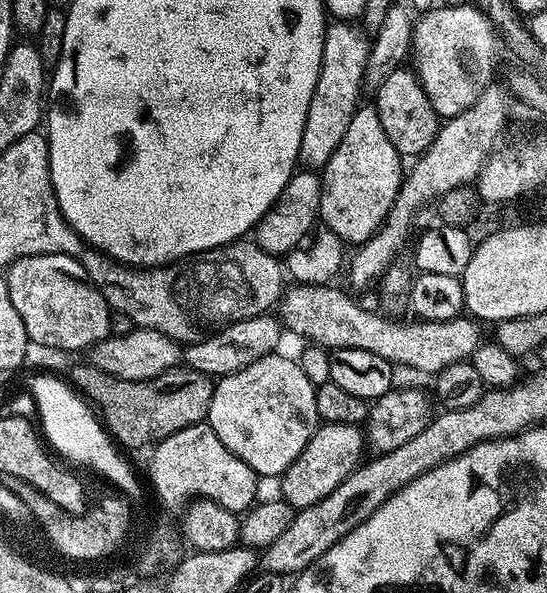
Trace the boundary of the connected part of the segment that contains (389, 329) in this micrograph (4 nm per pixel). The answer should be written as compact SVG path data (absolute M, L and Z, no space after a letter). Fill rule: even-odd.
M296 284L283 293L278 305L278 316L283 327L296 336L305 336L305 341L329 350L353 348L370 350L389 360L394 366L413 368L416 372L435 374L456 362L471 361L480 349L481 325L475 319L461 314L454 320L434 322L413 319L413 324L404 320L387 320L380 312L362 310L355 295L347 296L342 289L327 284Z

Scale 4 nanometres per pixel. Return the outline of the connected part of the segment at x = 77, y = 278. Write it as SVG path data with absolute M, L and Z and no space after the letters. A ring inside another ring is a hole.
M42 254L18 258L6 269L10 302L26 326L33 345L57 348L60 352L91 350L95 344L108 339L110 309L102 294L88 281L80 261L66 254Z

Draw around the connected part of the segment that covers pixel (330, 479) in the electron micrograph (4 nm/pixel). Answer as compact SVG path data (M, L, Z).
M321 423L310 442L302 446L302 454L298 454L298 458L294 458L283 476L279 477L279 495L295 510L314 506L314 502L322 502L322 498L333 492L361 463L365 455L364 448L366 436L357 425Z

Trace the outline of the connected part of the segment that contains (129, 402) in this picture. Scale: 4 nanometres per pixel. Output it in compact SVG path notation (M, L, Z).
M91 362L73 366L70 384L95 409L113 441L125 449L127 449L126 447L146 447L145 449L147 449L149 446L155 445L157 440L164 440L170 434L174 434L186 426L194 426L207 421L208 407L214 387L213 381L209 377L195 372L193 368L187 366L171 368L168 372L158 374L149 380L119 380L114 378L114 374L106 374L106 370L98 370L96 365Z

